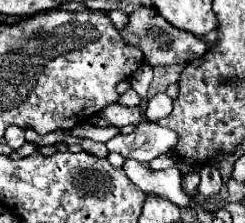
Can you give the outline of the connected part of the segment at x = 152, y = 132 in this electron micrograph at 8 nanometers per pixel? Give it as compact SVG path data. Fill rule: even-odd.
M141 121L131 135L117 135L109 139L105 145L109 151L117 151L127 159L149 163L155 157L173 151L177 141L179 141L177 133L163 129L157 123Z

